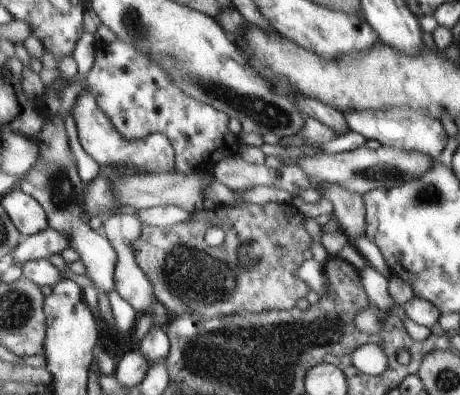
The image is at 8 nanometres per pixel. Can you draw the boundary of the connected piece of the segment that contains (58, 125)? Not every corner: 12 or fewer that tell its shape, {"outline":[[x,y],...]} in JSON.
{"outline":[[63,119],[36,138],[21,188],[45,208],[100,291],[113,292],[117,252],[93,230]]}

